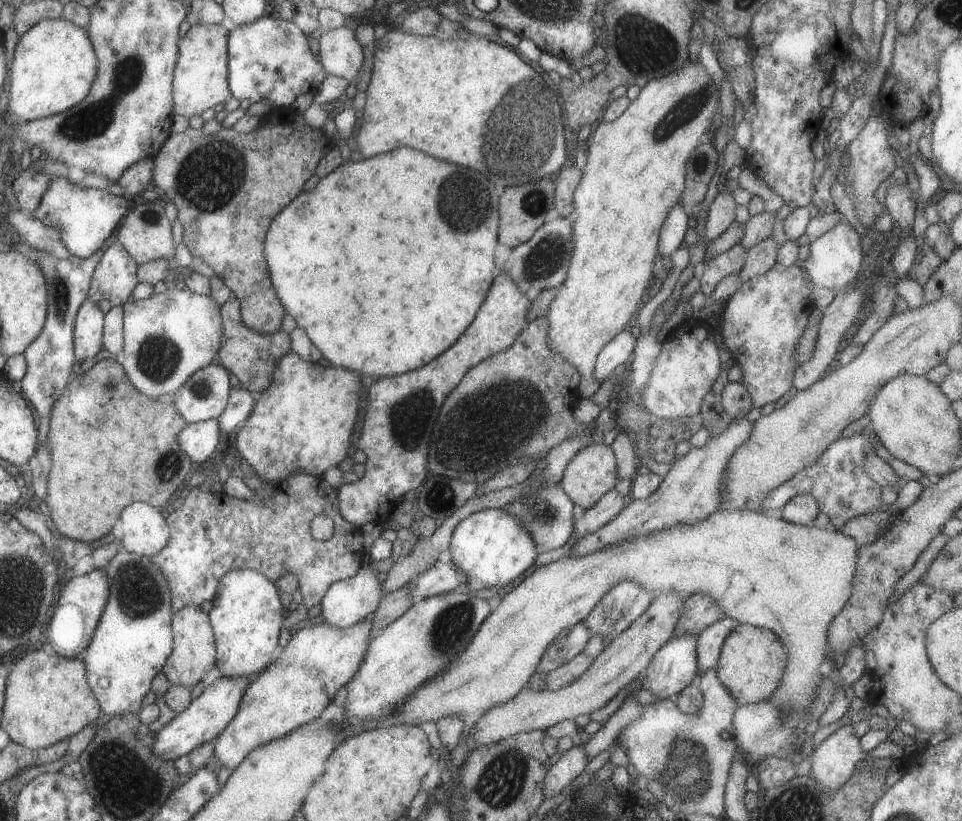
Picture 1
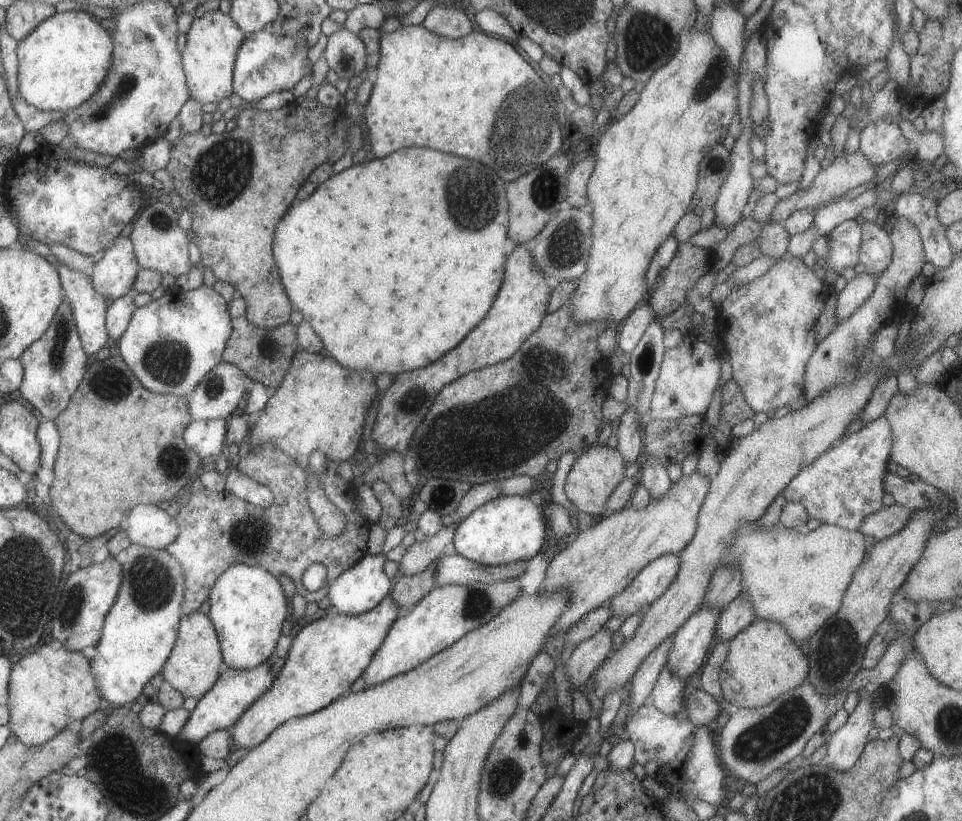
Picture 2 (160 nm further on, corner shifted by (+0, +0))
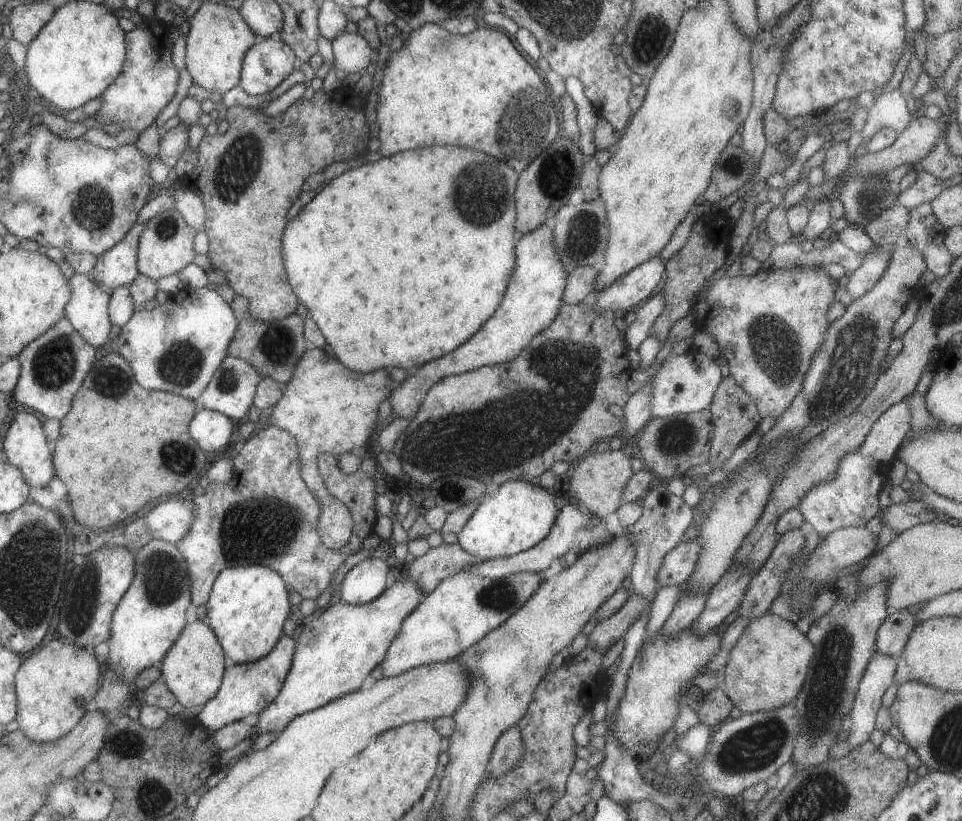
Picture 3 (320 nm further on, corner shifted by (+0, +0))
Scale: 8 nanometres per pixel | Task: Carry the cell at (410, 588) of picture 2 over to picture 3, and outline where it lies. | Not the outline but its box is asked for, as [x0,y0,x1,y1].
[404,542,481,595]

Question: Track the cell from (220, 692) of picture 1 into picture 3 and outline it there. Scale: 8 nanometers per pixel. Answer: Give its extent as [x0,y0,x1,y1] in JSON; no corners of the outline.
[196,634,296,731]

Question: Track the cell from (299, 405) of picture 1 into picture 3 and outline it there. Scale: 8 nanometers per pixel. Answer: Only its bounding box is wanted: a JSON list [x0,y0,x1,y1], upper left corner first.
[267,347,390,458]

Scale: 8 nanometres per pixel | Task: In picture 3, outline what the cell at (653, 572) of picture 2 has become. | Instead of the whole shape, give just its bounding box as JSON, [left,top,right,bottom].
[656,536,702,586]

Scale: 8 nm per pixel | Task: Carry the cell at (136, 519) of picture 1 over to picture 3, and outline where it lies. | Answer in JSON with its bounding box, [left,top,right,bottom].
[144,494,194,543]

